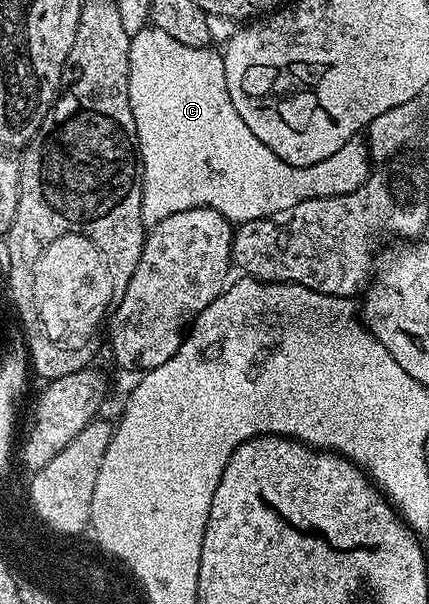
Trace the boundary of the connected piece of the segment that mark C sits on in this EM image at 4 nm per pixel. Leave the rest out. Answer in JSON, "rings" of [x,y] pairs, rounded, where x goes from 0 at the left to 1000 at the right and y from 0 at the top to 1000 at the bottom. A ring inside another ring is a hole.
{"rings":[[[352,43],[308,60],[296,149],[329,265],[338,376],[354,376],[401,353],[457,344],[508,348],[543,371],[562,371],[657,353],[704,333],[823,320],[851,305],[867,286],[867,263],[860,240],[839,228],[807,235],[751,270],[695,276],[660,268],[566,202],[559,232],[522,258],[494,258],[503,252],[503,205],[522,205],[522,192],[503,199],[503,172],[545,175],[527,144],[520,91],[497,83],[490,76],[431,76],[387,51]],[[345,245],[364,245],[373,258],[448,265],[457,305],[420,305],[410,285],[382,285],[382,298],[373,298],[364,291],[364,252],[345,252]]]}

